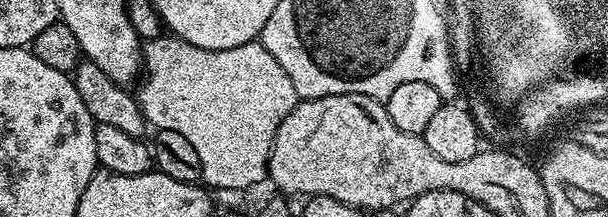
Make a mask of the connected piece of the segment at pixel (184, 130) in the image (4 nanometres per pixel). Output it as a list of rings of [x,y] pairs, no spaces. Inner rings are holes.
[[[174,37],[148,39],[141,50],[145,78],[138,84],[137,98],[143,118],[156,132],[172,130],[181,133],[193,145],[201,163],[202,182],[211,189],[243,193],[247,191],[246,187],[255,187],[262,179],[266,180],[273,137],[277,137],[281,121],[289,117],[297,102],[293,81],[289,81],[289,73],[277,65],[273,53],[269,53],[259,41],[237,45],[235,49],[214,51],[189,45]]]

